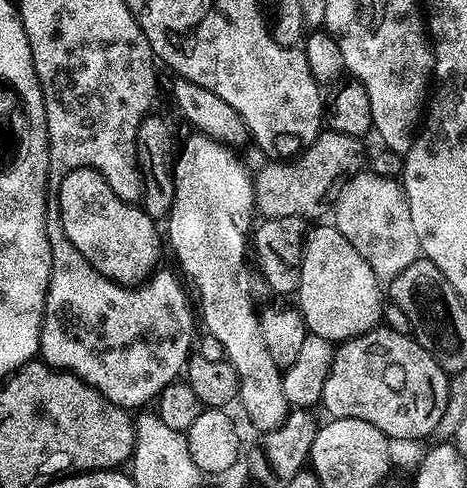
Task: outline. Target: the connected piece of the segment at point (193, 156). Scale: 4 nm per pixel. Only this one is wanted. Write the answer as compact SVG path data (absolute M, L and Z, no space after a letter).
M197 132L191 133L191 138L186 145L181 145L177 151L176 161L174 163L174 203L168 215L168 223L170 222L170 238L168 234L168 246L175 250L179 262L182 264L183 270L193 278L198 288L198 302L202 305L202 314L200 310L200 322L206 325L205 329L212 336L216 336L216 340L220 340L220 344L224 344L226 349L225 359L232 364L232 368L236 368L238 373L238 397L240 399L240 407L244 413L250 417L250 422L255 426L255 431L265 432L274 430L279 424L286 419L288 413L288 403L284 396L284 388L282 387L282 371L279 370L275 362L272 361L272 355L268 353L268 344L264 344L264 336L260 332L259 311L254 311L254 302L250 299L250 272L246 268L246 250L248 254L248 235L251 233L250 217L256 214L255 201L255 183L252 181L252 174L246 171L246 166L237 158L235 151L229 146L223 146L222 143L212 140L206 134Z

